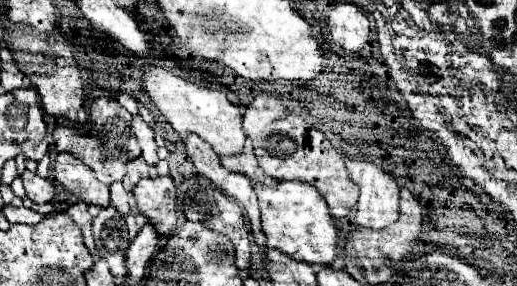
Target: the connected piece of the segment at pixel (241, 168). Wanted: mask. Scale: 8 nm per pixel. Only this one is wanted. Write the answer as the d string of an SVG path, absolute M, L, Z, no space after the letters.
M251 141L245 143L245 149L243 149L241 155L237 155L237 157L221 157L221 163L223 163L227 169L231 169L231 171L249 177L251 181L265 183L265 185L269 185L269 187L277 185L275 179L273 179L273 177L267 177L267 175L261 171L261 167L257 165L257 159L255 159Z

